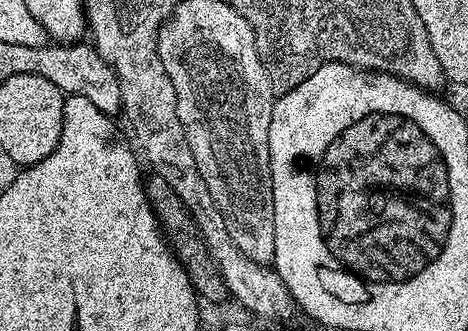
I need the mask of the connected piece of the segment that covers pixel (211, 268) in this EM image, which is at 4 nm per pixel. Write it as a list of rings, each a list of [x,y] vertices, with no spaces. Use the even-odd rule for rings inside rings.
[[[155,173],[149,174],[149,176],[144,184],[144,192],[150,201],[150,209],[156,220],[159,221],[160,229],[163,231],[169,247],[176,254],[176,260],[182,265],[186,277],[190,277],[190,285],[205,304],[207,304],[206,302],[220,303],[223,299],[227,300],[229,293],[226,289],[226,281],[222,281],[218,265],[214,261],[214,257],[210,257],[210,249],[206,249],[206,241],[202,241],[202,233],[198,229],[190,209],[186,209],[186,205],[182,205],[182,197],[178,197],[178,193],[174,193],[174,189],[170,189],[166,177]]]

